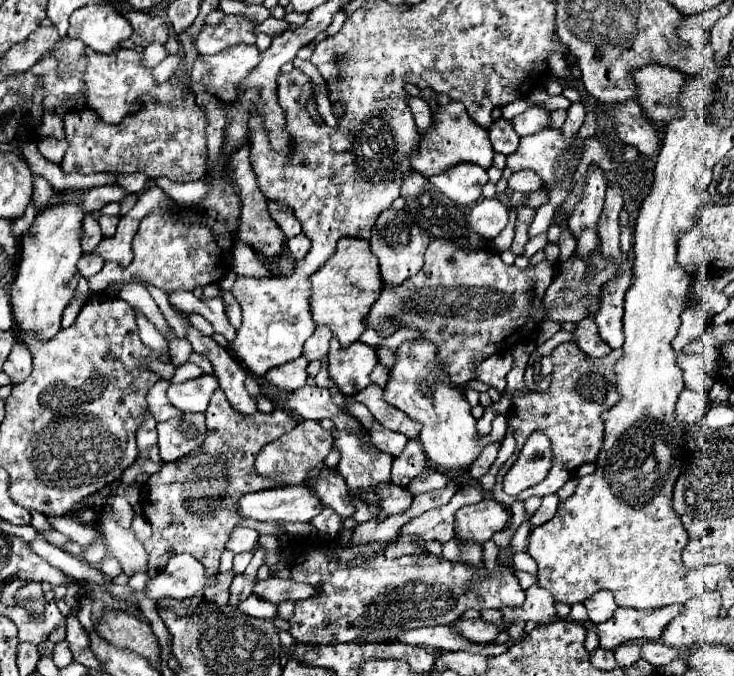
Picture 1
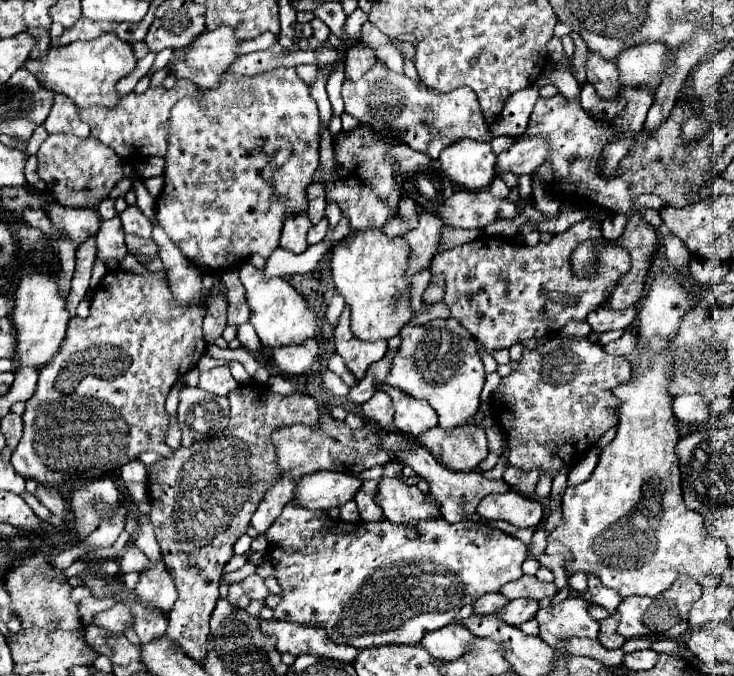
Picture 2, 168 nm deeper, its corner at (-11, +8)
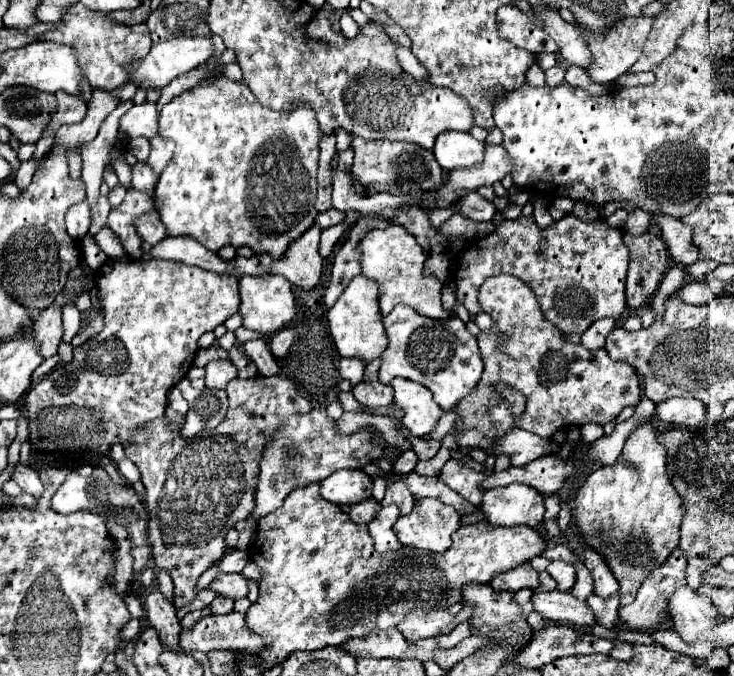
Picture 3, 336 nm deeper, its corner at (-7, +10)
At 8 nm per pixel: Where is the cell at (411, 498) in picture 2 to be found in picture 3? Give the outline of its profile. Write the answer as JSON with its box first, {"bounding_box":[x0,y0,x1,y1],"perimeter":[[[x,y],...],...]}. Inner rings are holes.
{"bounding_box":[393,498,459,552],"perimeter":[[[417,498],[413,510],[399,516],[393,528],[403,546],[443,552],[451,546],[451,534],[459,528],[459,516],[453,506],[437,498]]]}

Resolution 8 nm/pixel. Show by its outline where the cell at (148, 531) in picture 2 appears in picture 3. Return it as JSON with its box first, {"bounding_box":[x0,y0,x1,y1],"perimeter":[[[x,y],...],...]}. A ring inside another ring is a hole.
{"bounding_box":[155,566,173,600],"perimeter":[[[155,566],[155,576],[157,576],[157,586],[163,588],[163,594],[165,594],[169,600],[173,600],[173,582],[171,582],[169,570]]]}

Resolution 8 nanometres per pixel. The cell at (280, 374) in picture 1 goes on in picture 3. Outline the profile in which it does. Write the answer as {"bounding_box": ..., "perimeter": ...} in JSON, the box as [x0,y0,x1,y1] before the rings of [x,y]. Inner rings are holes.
{"bounding_box":[269,328,295,358],"perimeter":[[[283,328],[283,330],[275,332],[275,336],[269,342],[269,348],[271,348],[273,356],[275,358],[287,356],[289,350],[291,350],[291,346],[293,346],[293,340],[295,340],[295,336],[293,336],[293,330],[291,328]]]}

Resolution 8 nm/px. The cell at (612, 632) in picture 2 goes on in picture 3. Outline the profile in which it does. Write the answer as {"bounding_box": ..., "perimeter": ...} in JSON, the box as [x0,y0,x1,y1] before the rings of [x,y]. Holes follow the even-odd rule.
{"bounding_box":[587,594,619,628],"perimeter":[[[591,594],[587,604],[593,610],[595,620],[597,620],[599,626],[615,628],[615,624],[617,624],[617,610],[619,610],[619,596],[613,596],[611,600],[599,600],[599,596]]]}

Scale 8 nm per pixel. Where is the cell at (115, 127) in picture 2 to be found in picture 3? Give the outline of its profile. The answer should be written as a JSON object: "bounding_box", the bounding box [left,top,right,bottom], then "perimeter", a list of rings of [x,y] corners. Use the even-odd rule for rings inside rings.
{"bounding_box":[119,102,159,140],"perimeter":[[[143,102],[131,106],[119,120],[119,132],[125,134],[127,140],[139,136],[151,140],[157,134],[157,118],[159,118],[159,110],[155,102]]]}

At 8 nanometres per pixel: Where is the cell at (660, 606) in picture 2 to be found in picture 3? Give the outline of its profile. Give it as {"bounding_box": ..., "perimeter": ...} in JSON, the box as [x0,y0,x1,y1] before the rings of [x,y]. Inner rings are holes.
{"bounding_box":[619,548,687,632],"perimeter":[[[677,548],[669,558],[667,564],[663,564],[663,568],[655,570],[639,588],[637,598],[633,604],[629,606],[621,606],[619,608],[619,620],[629,628],[629,630],[639,630],[639,632],[657,632],[659,628],[669,630],[673,628],[673,620],[671,620],[671,612],[669,612],[669,598],[677,588],[687,586],[685,580],[685,568],[687,568],[687,560],[683,556],[683,552]]]}

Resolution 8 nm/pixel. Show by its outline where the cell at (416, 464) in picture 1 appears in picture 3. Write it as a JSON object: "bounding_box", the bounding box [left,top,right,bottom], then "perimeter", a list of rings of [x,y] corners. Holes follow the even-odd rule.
{"bounding_box":[381,481,415,515],"perimeter":[[[397,481],[388,487],[381,504],[388,506],[395,504],[400,509],[401,515],[409,514],[413,509],[415,498],[404,481]]]}

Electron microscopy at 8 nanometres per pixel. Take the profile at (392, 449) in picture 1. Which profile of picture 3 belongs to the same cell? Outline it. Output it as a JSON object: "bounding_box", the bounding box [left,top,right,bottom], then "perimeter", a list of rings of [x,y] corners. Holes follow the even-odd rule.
{"bounding_box":[353,358,393,410],"perimeter":[[[381,358],[371,360],[371,364],[365,366],[365,376],[363,380],[353,388],[353,396],[357,398],[359,404],[363,404],[365,408],[377,410],[383,406],[391,406],[393,404],[393,392],[389,384],[381,384],[377,378],[381,366]]]}

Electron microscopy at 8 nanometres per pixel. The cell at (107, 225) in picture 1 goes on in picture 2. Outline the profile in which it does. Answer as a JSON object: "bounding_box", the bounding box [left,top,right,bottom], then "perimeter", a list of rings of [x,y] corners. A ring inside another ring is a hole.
{"bounding_box":[119,206,153,238],"perimeter":[[[127,206],[127,210],[123,214],[119,214],[119,218],[121,218],[127,234],[137,234],[137,236],[143,236],[143,238],[151,236],[153,226],[137,206]]]}

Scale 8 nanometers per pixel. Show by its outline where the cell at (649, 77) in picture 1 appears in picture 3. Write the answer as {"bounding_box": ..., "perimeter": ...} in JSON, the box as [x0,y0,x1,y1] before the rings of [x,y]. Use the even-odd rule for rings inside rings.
{"bounding_box":[583,16,651,84],"perimeter":[[[641,16],[639,20],[621,20],[621,24],[611,28],[611,32],[607,32],[605,36],[591,36],[589,32],[583,32],[583,38],[591,44],[591,52],[595,54],[595,62],[591,64],[587,74],[599,84],[609,84],[619,76],[623,76],[627,68],[635,64],[643,54],[643,46],[647,42],[649,32],[651,32],[651,18],[647,16]]]}

